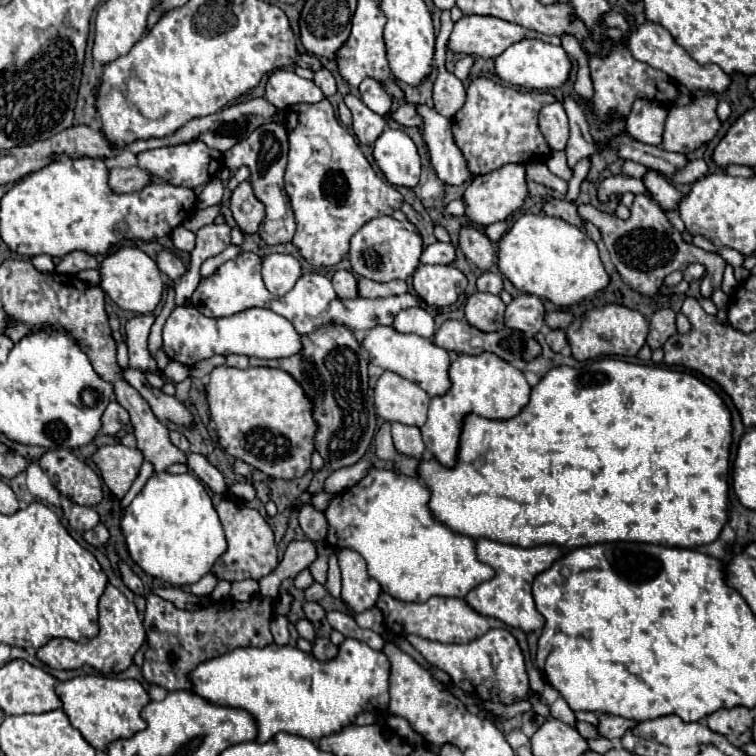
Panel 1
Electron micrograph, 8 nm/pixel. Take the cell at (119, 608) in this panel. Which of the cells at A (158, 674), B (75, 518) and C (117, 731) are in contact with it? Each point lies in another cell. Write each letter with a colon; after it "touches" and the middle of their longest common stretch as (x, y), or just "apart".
A: touches (144, 628)
B: apart
C: touches (103, 674)

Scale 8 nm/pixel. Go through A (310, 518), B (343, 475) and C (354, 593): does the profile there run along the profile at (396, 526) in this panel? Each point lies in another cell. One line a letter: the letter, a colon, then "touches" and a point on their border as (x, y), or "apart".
A: touches (326, 524)
B: touches (354, 483)
C: touches (366, 565)

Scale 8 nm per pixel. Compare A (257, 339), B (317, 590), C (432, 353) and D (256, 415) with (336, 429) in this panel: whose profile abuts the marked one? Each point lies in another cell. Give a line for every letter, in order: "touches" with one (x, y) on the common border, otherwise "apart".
A: touches (280, 357)
B: apart
C: touches (364, 352)
D: touches (301, 389)

